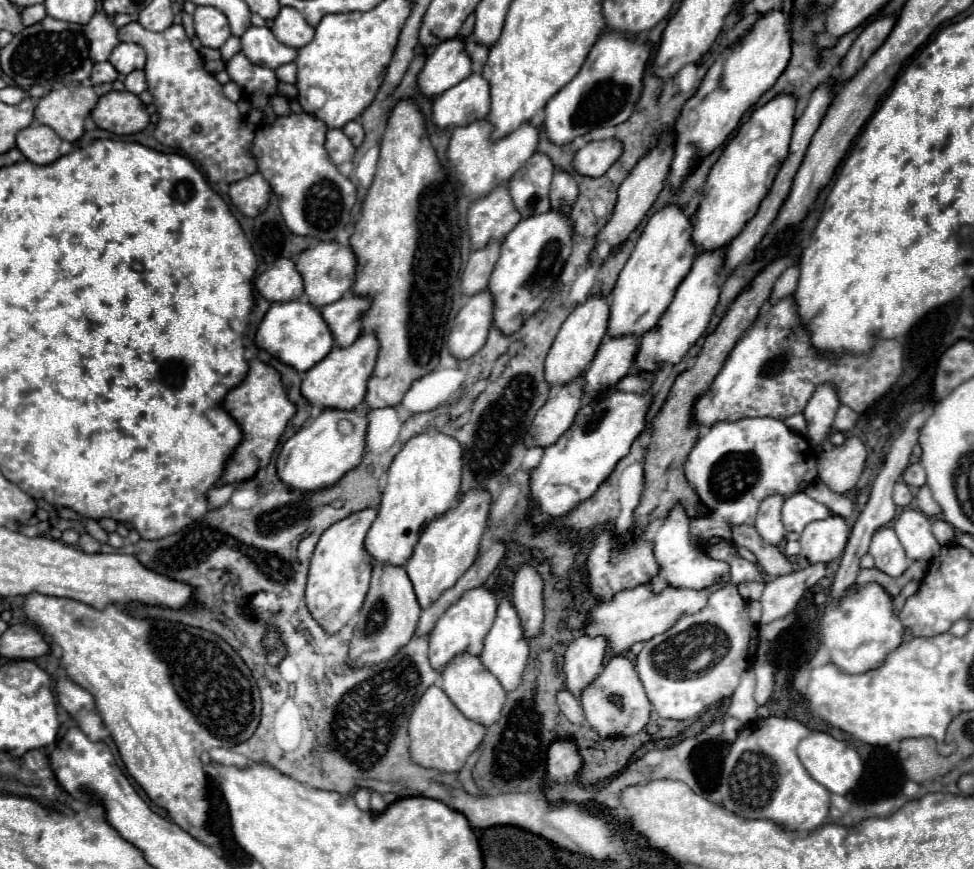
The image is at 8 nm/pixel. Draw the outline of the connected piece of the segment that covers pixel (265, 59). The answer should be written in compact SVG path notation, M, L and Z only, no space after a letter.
M250 27L242 35L242 53L256 65L278 69L280 65L292 63L298 55L296 49L276 41L268 27Z

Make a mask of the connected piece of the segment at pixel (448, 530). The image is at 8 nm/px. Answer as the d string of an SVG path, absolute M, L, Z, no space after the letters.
M486 489L466 491L450 511L436 517L424 527L420 541L416 543L414 553L406 563L406 571L410 575L410 581L414 583L414 591L418 595L418 603L422 609L436 601L442 591L450 589L478 557L480 539L488 525L490 503L492 495Z

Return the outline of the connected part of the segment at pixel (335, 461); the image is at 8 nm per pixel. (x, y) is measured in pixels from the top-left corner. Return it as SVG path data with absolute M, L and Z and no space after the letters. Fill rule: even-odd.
M324 409L308 427L302 427L294 437L290 437L278 457L278 477L296 491L316 491L318 487L334 485L346 471L360 465L366 453L366 429L368 417L356 409ZM348 425L348 431L344 431Z

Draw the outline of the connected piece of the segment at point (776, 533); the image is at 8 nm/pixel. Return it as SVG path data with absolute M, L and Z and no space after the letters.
M770 495L760 503L758 517L756 517L756 529L766 539L766 543L780 545L786 537L786 529L780 521L780 509L782 509L784 497L782 495Z

